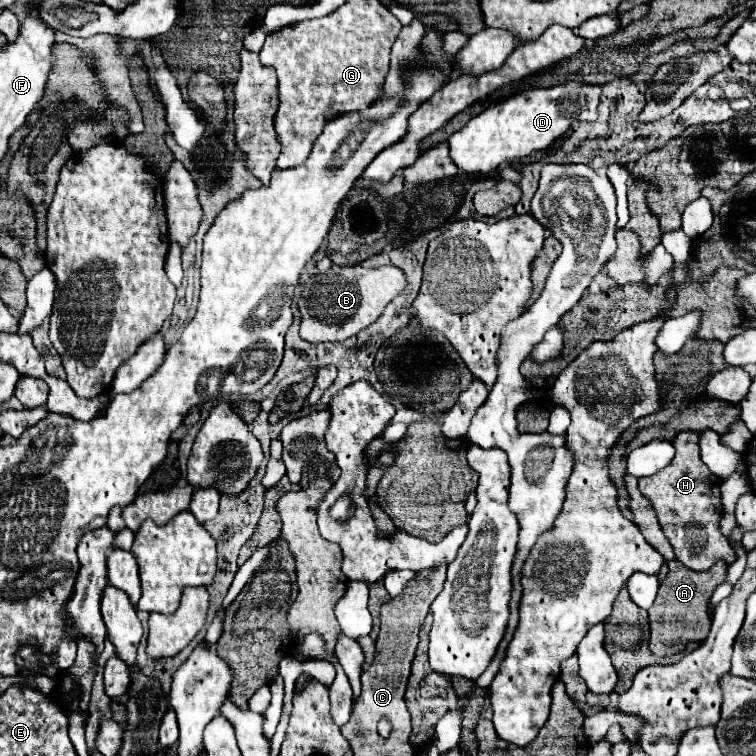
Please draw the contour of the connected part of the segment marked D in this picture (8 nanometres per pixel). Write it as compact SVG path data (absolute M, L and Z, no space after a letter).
M565 82L551 88L529 88L517 92L471 118L459 132L449 138L451 160L463 172L487 174L491 170L497 170L503 162L525 158L533 150L545 150L569 130L573 118L597 120L599 94L599 86L579 82Z

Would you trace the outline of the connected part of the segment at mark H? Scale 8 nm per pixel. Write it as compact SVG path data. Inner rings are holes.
M679 432L673 440L675 458L671 464L653 476L639 478L639 490L651 502L659 526L673 546L675 560L689 570L709 570L717 560L725 560L727 564L735 560L735 552L719 524L723 516L719 496L721 480L701 462L699 436L701 432Z

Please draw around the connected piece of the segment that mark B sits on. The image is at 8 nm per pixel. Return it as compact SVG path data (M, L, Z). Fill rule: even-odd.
M333 266L329 272L319 272L313 276L311 286L303 286L299 300L303 316L301 338L307 342L343 342L373 324L405 286L407 278L399 266L381 266L375 270L363 266Z

